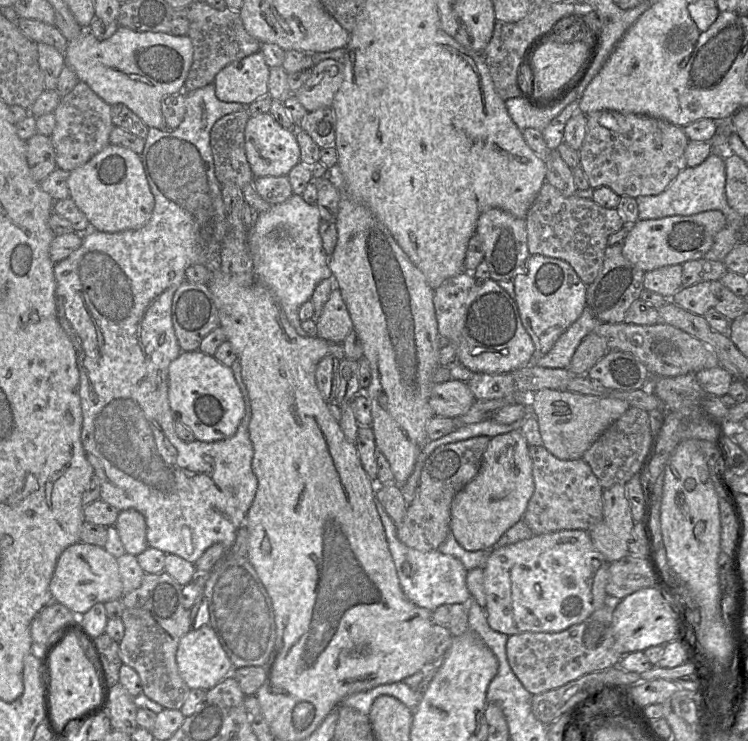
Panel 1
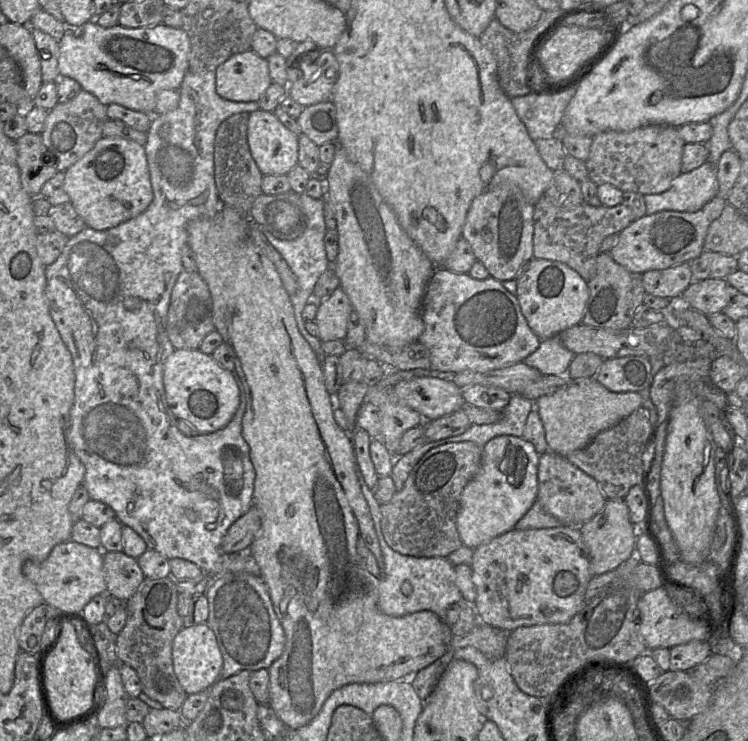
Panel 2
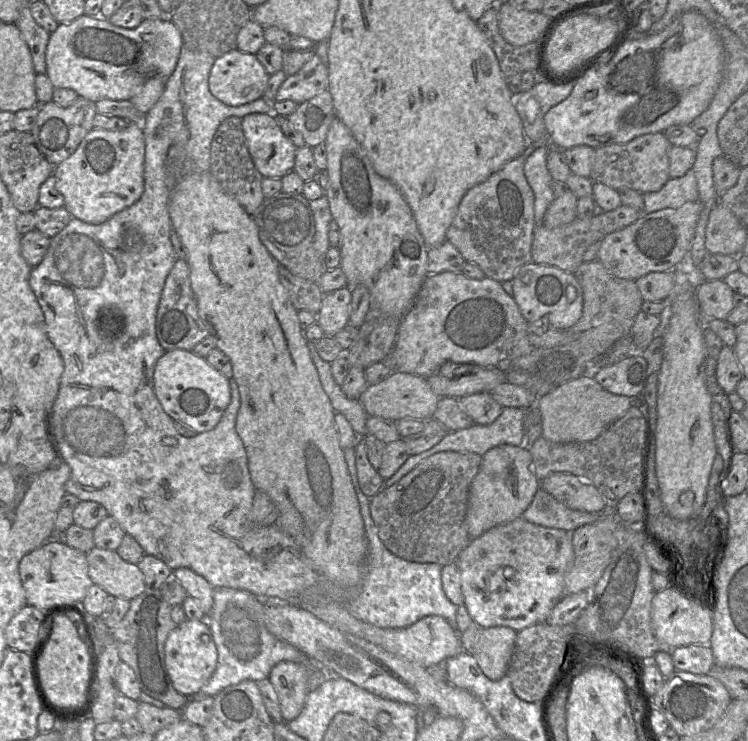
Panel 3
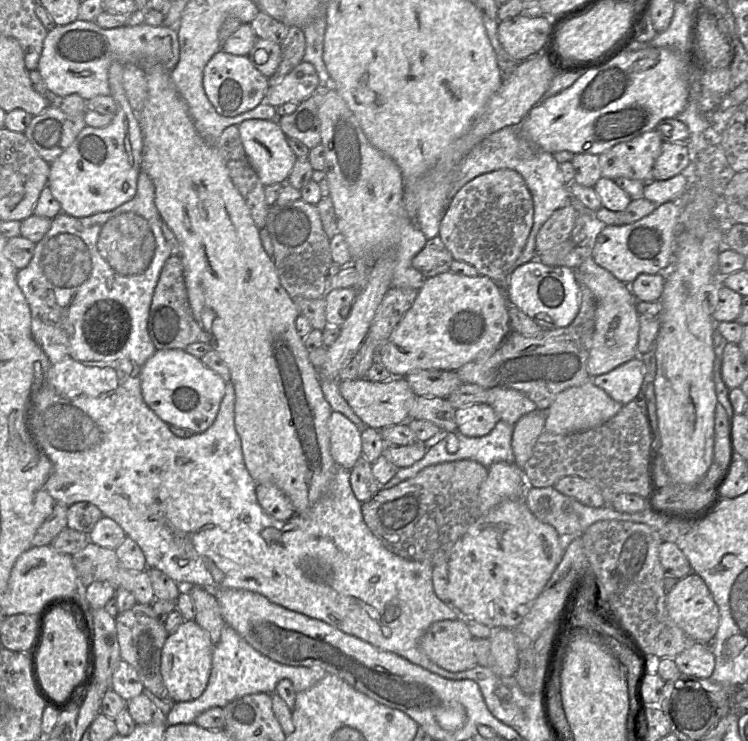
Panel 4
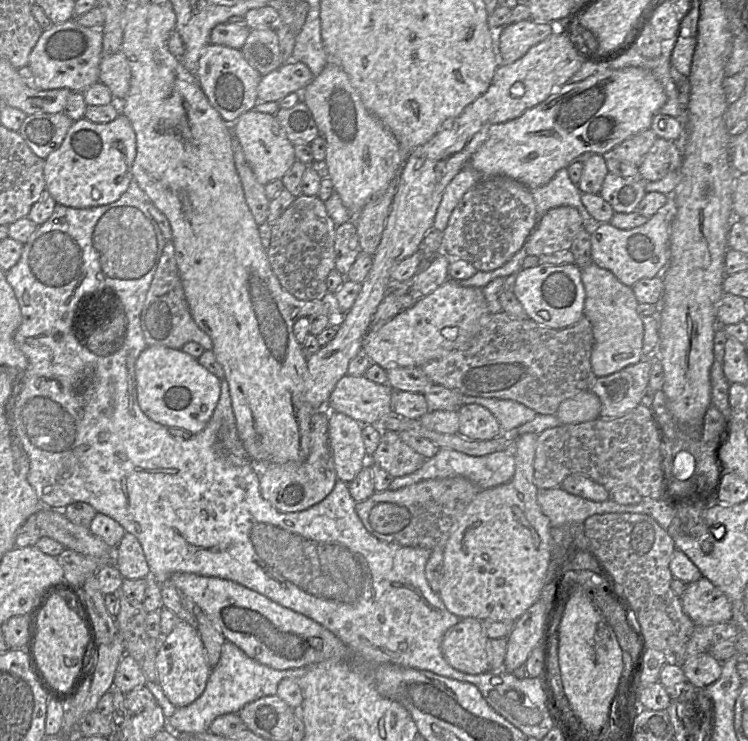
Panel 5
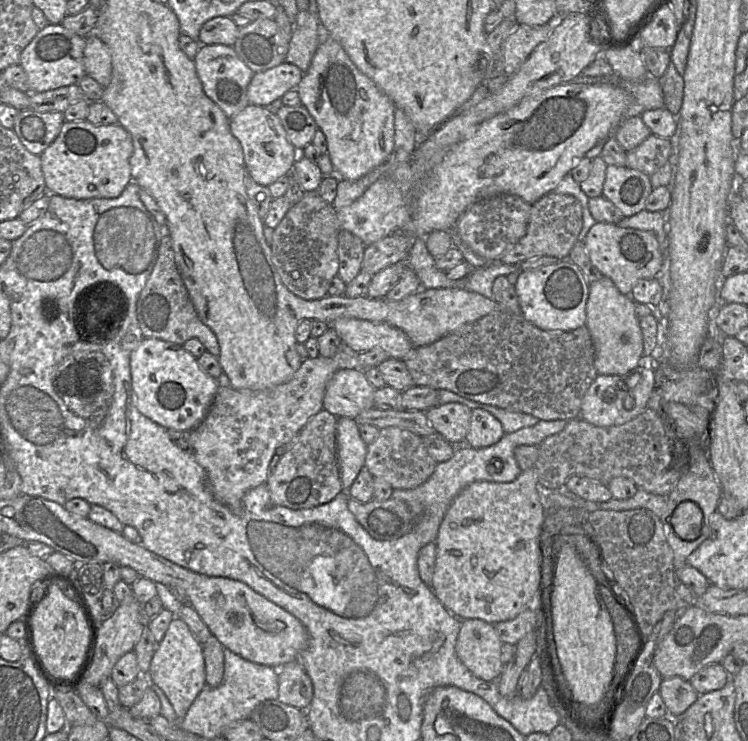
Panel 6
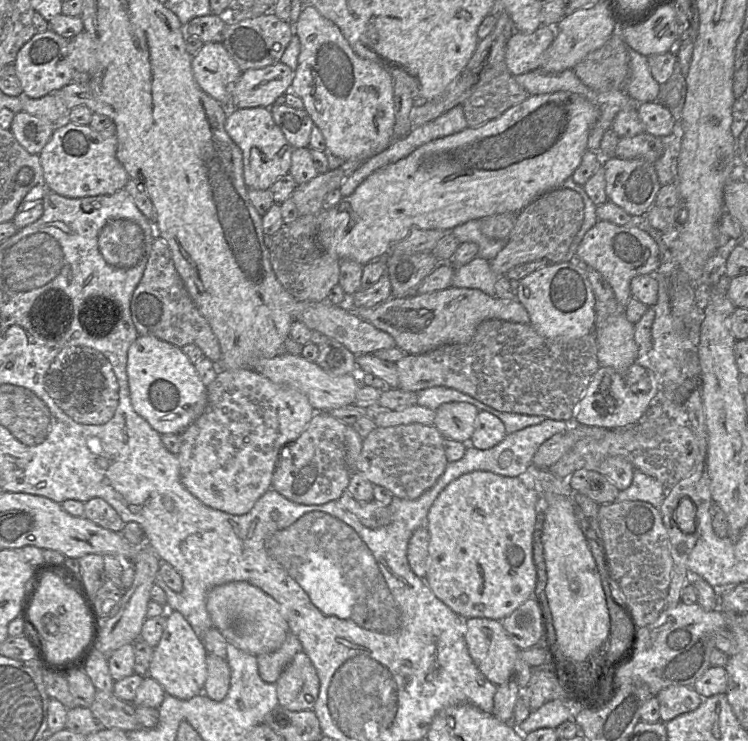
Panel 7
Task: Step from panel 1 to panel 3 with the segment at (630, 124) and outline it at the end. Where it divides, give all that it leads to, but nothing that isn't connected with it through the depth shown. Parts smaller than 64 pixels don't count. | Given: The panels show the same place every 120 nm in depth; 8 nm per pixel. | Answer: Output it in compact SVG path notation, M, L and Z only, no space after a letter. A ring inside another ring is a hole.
M663 132L644 134L625 144L610 144L596 148L594 161L590 173L592 182L600 182L615 190L632 189L641 192L657 192L670 179L669 176L669 149L672 147Z

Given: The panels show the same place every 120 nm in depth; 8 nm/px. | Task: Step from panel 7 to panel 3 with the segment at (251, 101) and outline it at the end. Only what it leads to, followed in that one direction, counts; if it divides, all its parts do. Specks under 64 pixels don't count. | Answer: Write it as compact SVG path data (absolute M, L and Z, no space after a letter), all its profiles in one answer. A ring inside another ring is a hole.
M314 55L296 74L286 77L275 100L292 100L300 104L328 89L328 83L328 66Z

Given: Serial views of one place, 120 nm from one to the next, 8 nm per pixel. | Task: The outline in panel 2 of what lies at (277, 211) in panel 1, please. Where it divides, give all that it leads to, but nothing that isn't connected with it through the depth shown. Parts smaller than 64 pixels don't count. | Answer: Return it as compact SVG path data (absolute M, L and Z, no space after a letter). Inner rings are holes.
M302 193L299 195L305 216L306 228L304 232L296 239L291 241L279 240L272 236L268 231L262 230L269 244L276 249L282 258L288 264L290 270L295 274L298 281L298 289L294 295L290 296L291 303L294 308L295 319L297 327L304 339L309 343L314 352L316 353L319 361L323 364L326 354L321 347L321 340L317 336L311 335L305 328L305 321L302 318L302 311L305 305L313 300L314 287L319 277L330 267L332 264L326 257L324 236L327 228L324 221L324 199L314 199L307 194Z

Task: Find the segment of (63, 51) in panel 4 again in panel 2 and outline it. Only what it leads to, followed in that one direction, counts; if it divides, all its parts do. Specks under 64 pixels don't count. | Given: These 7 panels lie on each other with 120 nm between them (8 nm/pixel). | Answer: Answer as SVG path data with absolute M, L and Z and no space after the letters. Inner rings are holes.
M95 20L86 22L82 26L78 27L66 27L62 38L58 41L59 56L58 56L58 70L60 76L69 77L79 83L82 90L95 96L99 102L105 106L110 104L118 104L125 108L151 114L154 112L156 105L156 95L162 90L178 90L184 75L189 71L189 52L190 41L182 28L169 27L163 23L160 23L153 27L143 28L127 28L121 25L115 25L109 28L103 28L99 26Z

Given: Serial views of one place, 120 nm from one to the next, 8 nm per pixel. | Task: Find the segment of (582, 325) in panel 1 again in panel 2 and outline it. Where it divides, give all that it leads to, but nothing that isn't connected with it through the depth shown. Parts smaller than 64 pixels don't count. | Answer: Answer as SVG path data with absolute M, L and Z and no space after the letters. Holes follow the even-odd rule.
M556 335L542 340L538 348L528 355L523 362L544 376L561 376L567 375L569 364L574 355L563 345L560 336Z

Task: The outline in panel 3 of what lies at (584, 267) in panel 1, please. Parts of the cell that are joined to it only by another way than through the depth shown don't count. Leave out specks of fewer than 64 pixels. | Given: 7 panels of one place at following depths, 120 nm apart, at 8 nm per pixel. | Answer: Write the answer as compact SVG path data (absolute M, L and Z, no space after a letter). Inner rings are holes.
M622 204L615 210L593 215L586 219L575 218L566 225L552 229L542 224L537 225L534 229L531 248L532 262L574 273L583 263L583 254L591 244L601 241L606 235L634 223L644 214L644 211Z

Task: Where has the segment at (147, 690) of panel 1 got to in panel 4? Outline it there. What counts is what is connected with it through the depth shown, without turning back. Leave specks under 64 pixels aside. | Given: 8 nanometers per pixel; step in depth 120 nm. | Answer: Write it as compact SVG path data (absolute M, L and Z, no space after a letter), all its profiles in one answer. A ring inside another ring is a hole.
M136 603L131 609L118 613L115 624L120 658L134 668L145 689L163 701L175 703L168 694L160 669L162 648L169 633L157 618L152 604Z

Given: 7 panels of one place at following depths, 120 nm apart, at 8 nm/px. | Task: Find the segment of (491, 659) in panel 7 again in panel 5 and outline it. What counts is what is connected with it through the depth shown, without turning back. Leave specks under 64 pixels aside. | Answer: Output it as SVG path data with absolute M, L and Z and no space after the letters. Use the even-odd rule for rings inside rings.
M463 618L444 635L441 651L454 669L477 675L490 671L486 637L482 622L476 618Z

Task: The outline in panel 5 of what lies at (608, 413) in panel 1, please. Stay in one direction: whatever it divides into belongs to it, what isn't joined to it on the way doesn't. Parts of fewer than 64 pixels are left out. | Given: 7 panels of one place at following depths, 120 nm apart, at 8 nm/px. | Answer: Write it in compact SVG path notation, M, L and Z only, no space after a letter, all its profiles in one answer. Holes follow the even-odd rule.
M590 390L582 391L564 400L556 412L561 425L578 424L600 417L601 401Z

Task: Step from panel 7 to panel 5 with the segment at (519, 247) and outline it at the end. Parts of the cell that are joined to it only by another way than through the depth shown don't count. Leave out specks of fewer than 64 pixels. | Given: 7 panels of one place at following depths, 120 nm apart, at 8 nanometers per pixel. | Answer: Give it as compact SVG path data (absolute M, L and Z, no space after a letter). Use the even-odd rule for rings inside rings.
M560 206L548 210L526 240L527 256L539 257L569 250L581 227L582 219L576 208Z

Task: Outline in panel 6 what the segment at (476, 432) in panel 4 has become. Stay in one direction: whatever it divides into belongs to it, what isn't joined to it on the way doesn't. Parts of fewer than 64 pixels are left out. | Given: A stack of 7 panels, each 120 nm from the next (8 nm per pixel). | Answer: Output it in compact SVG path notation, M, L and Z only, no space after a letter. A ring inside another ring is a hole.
M471 409L471 420L465 443L474 448L489 447L497 443L505 432L501 422L490 412Z

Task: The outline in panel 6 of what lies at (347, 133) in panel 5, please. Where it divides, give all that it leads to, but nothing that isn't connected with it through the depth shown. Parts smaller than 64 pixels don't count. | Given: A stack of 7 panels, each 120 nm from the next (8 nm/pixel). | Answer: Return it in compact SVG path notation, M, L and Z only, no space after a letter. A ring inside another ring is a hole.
M328 37L319 44L296 90L326 137L334 175L355 181L390 158L395 144L395 104L357 68L336 40Z

